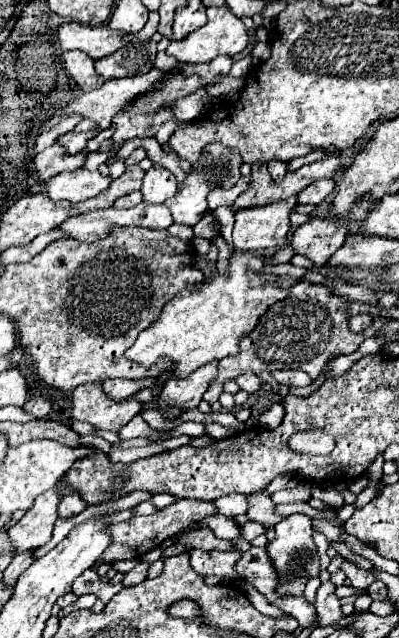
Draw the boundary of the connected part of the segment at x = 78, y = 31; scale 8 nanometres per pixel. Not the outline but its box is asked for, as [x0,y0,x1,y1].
[58,22,124,60]

